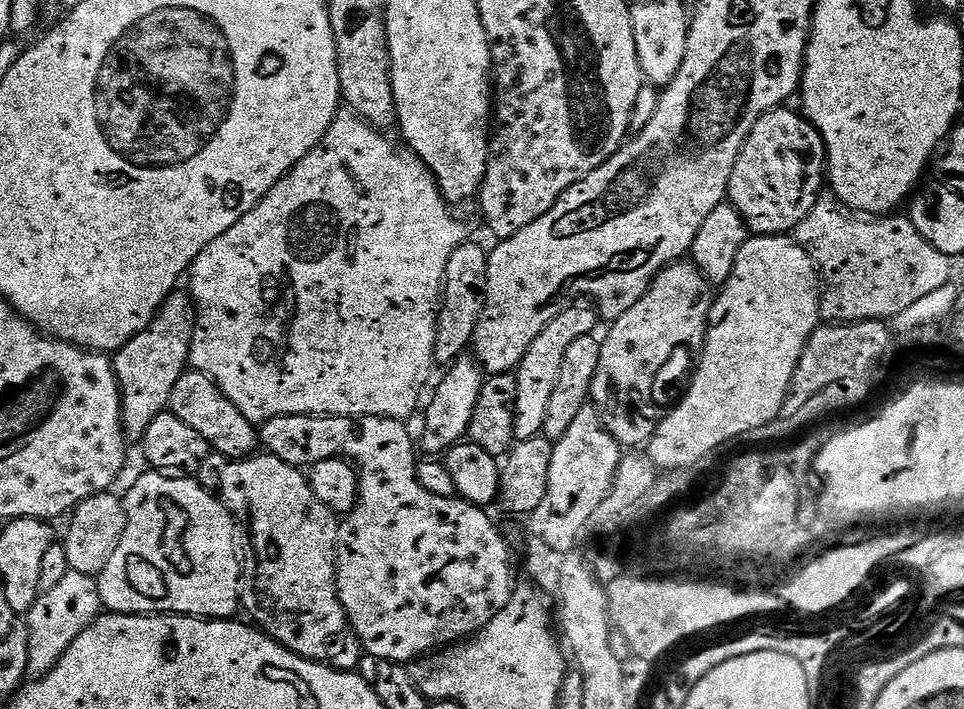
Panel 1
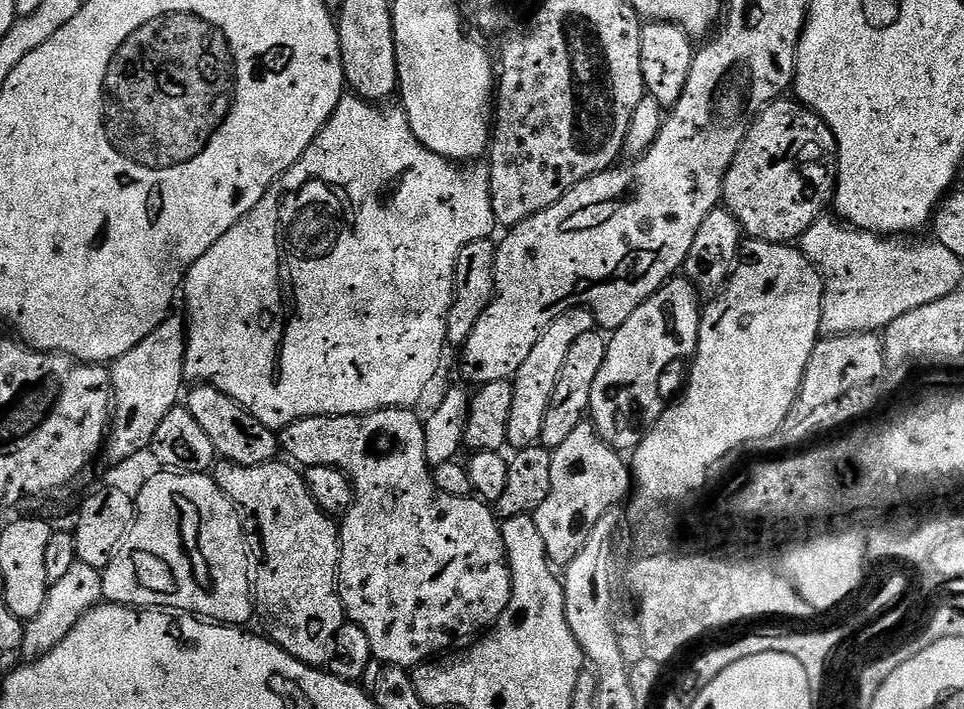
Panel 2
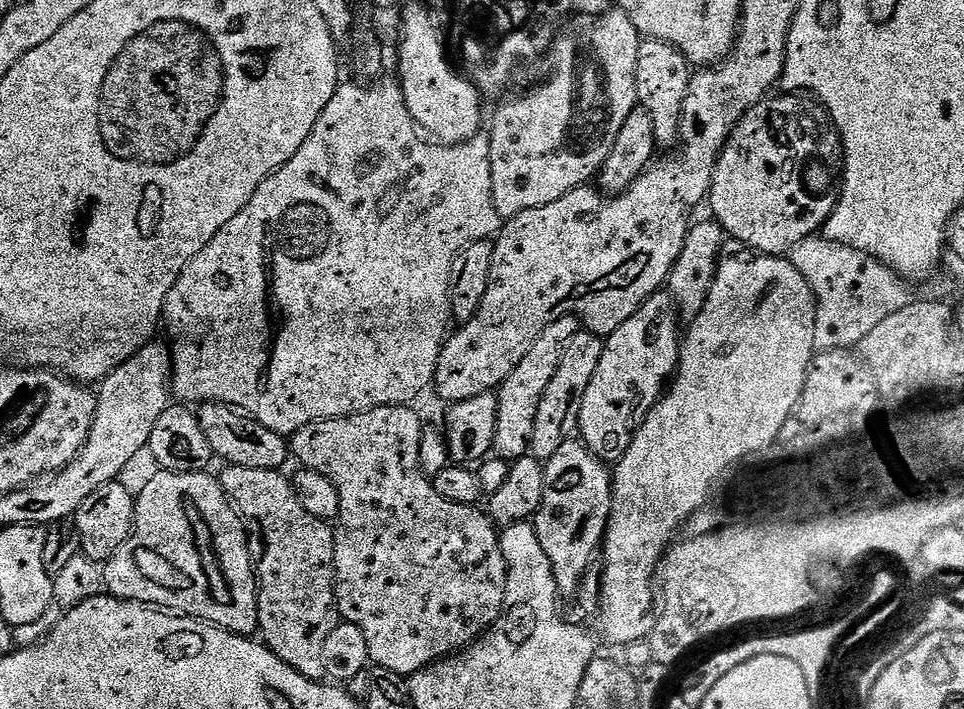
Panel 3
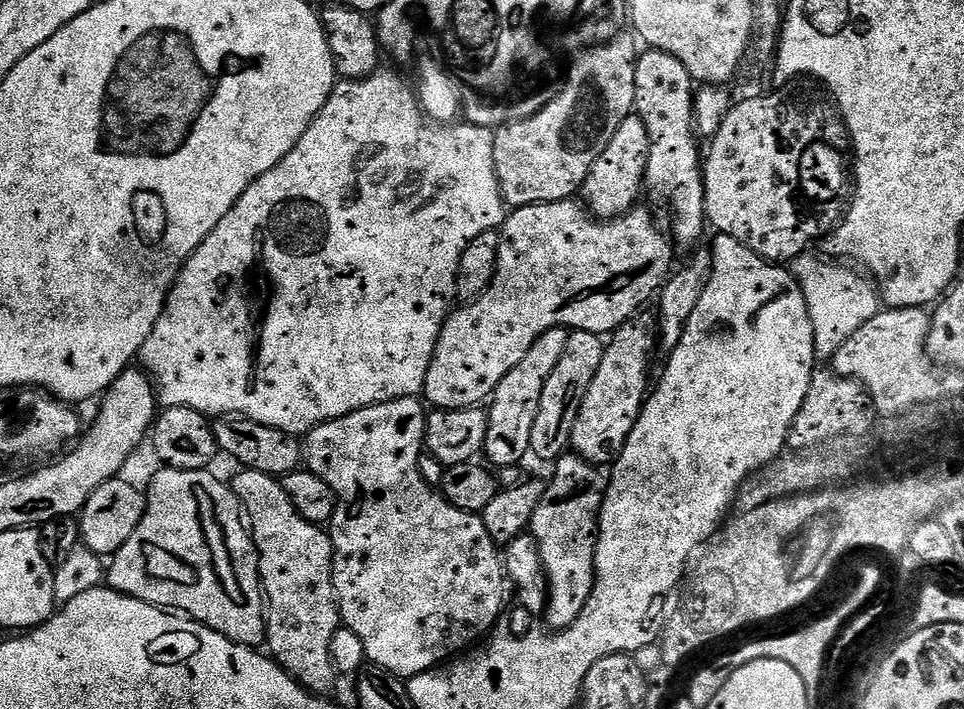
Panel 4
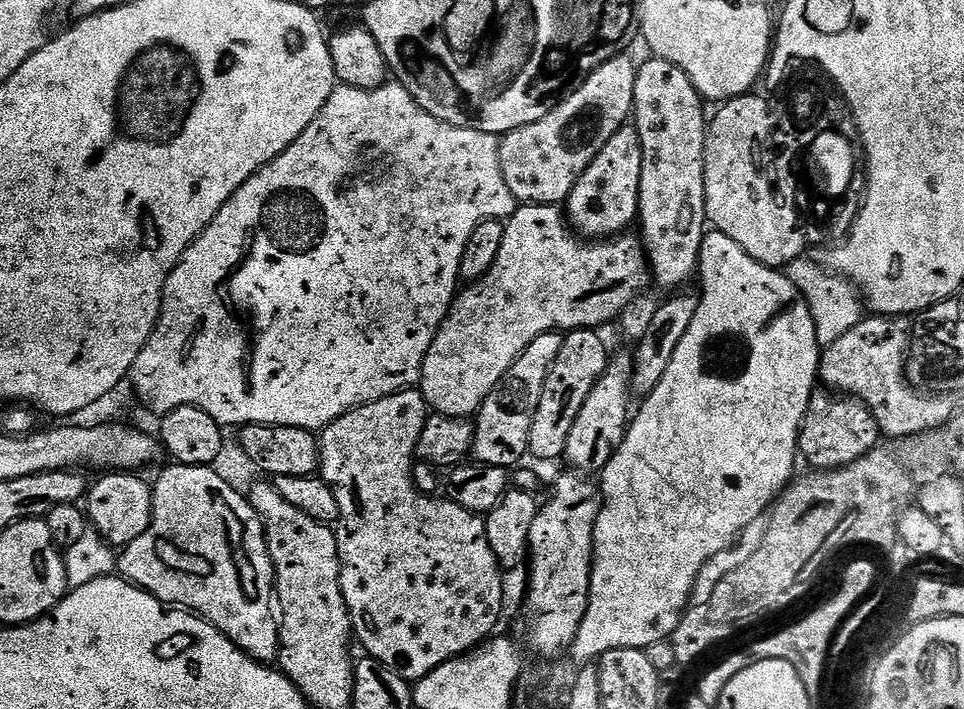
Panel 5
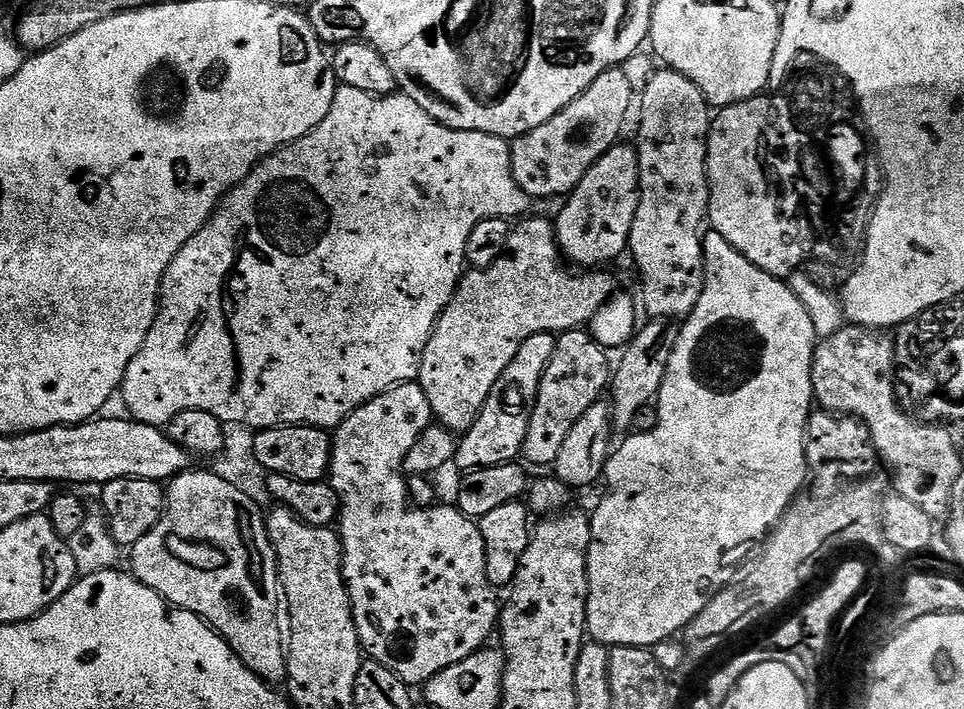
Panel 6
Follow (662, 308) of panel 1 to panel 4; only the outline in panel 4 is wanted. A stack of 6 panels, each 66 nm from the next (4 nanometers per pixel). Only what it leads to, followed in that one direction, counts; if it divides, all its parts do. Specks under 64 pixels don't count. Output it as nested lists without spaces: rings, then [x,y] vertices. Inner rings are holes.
[[[637,315],[611,333],[604,346],[598,374],[594,374],[594,382],[590,382],[586,398],[582,398],[582,410],[578,410],[578,418],[574,418],[570,448],[589,464],[615,464],[630,438],[630,430],[644,409],[645,399],[650,392],[648,367],[652,364],[652,351],[655,353],[658,348],[657,321],[644,315]]]

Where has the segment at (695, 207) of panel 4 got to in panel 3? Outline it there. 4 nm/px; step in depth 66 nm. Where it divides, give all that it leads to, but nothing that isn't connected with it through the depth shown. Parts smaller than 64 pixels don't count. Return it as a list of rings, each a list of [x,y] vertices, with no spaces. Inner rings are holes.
[[[649,39],[641,43],[636,71],[636,98],[639,107],[644,108],[654,122],[656,143],[661,149],[677,147],[680,140],[680,119],[684,117],[684,100],[688,96],[693,75],[687,58],[674,45]]]

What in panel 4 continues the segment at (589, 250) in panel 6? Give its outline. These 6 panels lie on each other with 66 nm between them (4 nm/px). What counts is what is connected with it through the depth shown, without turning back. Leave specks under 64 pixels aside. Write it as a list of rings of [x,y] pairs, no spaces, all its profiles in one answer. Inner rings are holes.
[[[638,115],[622,118],[622,126],[610,138],[610,146],[602,150],[602,158],[590,166],[590,174],[582,189],[582,203],[597,220],[613,220],[637,207],[640,191],[645,191],[644,175],[648,169],[650,134],[646,134],[646,122]]]

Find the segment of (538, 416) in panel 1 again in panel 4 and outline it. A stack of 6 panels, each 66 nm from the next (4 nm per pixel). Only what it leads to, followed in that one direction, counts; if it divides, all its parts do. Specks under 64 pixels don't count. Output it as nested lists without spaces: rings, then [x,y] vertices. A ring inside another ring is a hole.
[[[551,328],[526,350],[526,358],[498,382],[495,392],[490,397],[487,405],[488,429],[486,430],[486,442],[484,443],[483,455],[488,456],[487,463],[501,468],[515,468],[521,462],[520,459],[531,453],[530,430],[534,430],[534,418],[538,415],[538,402],[542,402],[542,386],[546,378],[558,366],[562,354],[566,354],[566,342],[568,341],[569,329]]]

